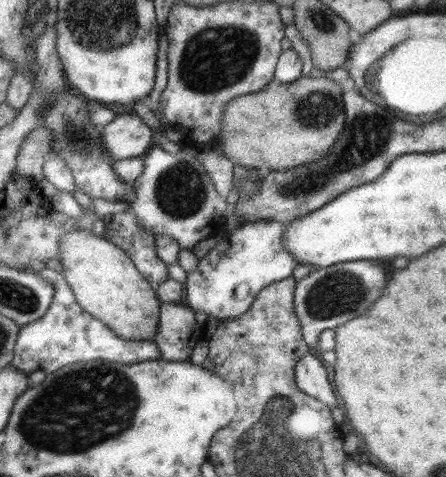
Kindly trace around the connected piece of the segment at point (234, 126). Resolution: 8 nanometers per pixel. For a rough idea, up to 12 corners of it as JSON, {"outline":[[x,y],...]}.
{"outline":[[327,76],[273,79],[225,105],[234,165],[287,171],[345,128]]}

